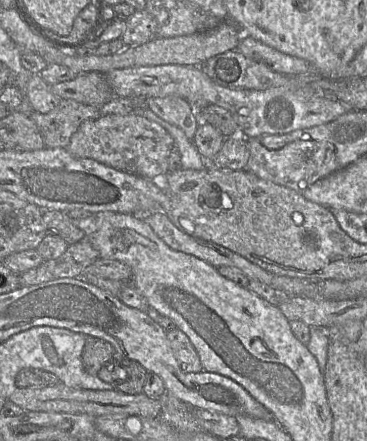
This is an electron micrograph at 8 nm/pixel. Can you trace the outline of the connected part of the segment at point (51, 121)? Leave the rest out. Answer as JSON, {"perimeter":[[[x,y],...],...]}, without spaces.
{"perimeter":[[[63,99],[48,113],[33,111],[30,118],[37,125],[48,148],[67,148],[71,136],[86,120],[97,119],[101,108],[86,105],[72,99]]]}

